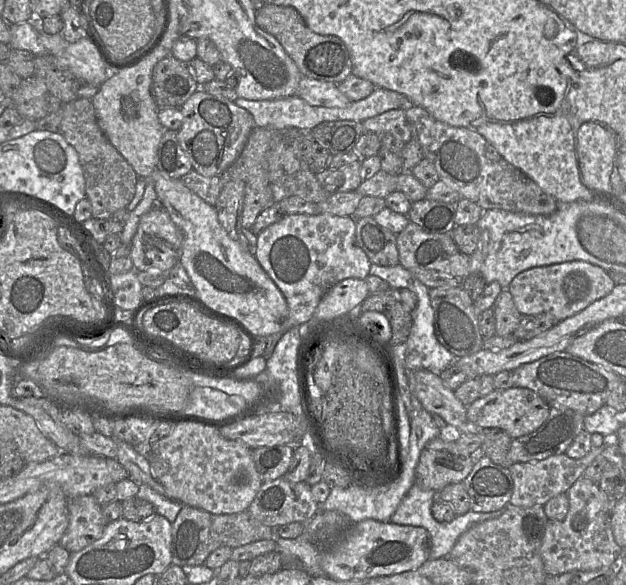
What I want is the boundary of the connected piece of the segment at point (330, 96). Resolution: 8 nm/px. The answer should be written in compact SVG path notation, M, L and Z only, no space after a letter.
M302 76L295 95L312 106L344 108L351 102L338 88L338 85L319 79Z

